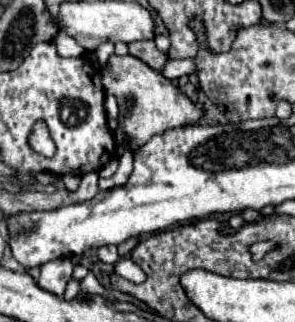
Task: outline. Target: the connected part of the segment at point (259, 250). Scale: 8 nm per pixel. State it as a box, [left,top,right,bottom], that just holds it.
[249,242,279,262]

